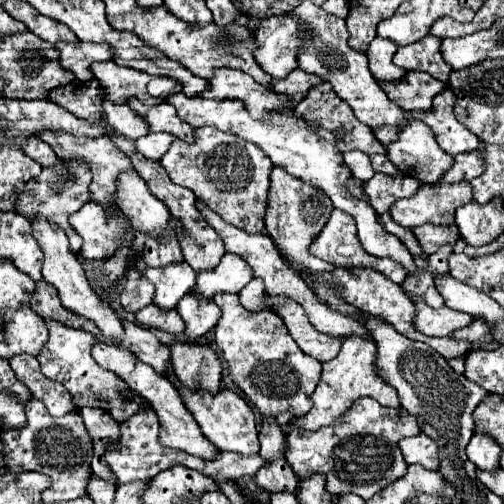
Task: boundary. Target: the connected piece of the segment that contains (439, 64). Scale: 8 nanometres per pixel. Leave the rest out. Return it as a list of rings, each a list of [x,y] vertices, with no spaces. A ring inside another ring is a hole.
[[[424,36],[422,40],[400,46],[398,52],[394,54],[394,64],[404,68],[404,70],[420,70],[432,74],[440,82],[448,82],[448,76],[452,68],[446,64],[440,52],[440,38],[436,36]]]

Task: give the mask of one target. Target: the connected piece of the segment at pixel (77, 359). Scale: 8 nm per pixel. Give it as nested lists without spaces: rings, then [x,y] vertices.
[[[46,320],[48,324],[48,342],[38,354],[38,362],[42,366],[42,374],[50,380],[56,380],[66,386],[66,390],[72,394],[72,404],[76,408],[94,406],[110,412],[118,422],[126,422],[126,418],[138,414],[140,410],[150,410],[152,406],[134,390],[126,386],[122,378],[118,378],[114,372],[108,372],[100,368],[92,358],[92,346],[96,344],[96,338],[84,330],[74,330],[68,326],[62,326],[60,322]]]

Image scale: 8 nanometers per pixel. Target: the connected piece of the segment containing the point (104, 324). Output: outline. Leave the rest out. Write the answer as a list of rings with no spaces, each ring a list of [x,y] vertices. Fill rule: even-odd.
[[[38,216],[34,220],[30,220],[30,222],[32,222],[32,234],[34,234],[38,246],[42,248],[42,252],[44,253],[42,277],[48,284],[52,284],[58,290],[62,304],[68,310],[76,312],[78,316],[84,316],[84,318],[92,320],[102,330],[102,334],[106,334],[108,338],[120,338],[122,336],[122,324],[120,324],[118,314],[112,308],[108,308],[100,300],[100,296],[90,288],[90,284],[86,280],[86,274],[82,270],[82,264],[78,262],[78,254],[74,254],[70,250],[68,238],[66,238],[64,230],[60,226],[50,224],[44,218],[38,218]]]

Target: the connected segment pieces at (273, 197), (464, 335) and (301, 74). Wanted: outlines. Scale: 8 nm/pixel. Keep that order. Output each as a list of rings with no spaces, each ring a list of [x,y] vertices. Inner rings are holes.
[[[274,166],[270,172],[270,190],[268,190],[268,206],[266,206],[266,230],[280,250],[280,254],[288,262],[300,262],[308,266],[308,274],[316,272],[330,272],[332,266],[328,262],[322,262],[320,258],[312,256],[308,252],[310,242],[320,234],[320,230],[326,226],[330,212],[334,210],[330,198],[316,186],[310,186],[294,176],[290,176],[282,166]]]
[[[476,318],[472,322],[472,326],[468,326],[466,330],[458,330],[458,334],[452,334],[452,338],[458,338],[458,340],[468,340],[468,342],[478,342],[478,344],[484,344],[484,342],[492,342],[492,332],[490,332],[490,326],[482,320],[482,318]]]
[[[296,68],[284,80],[280,80],[280,86],[272,84],[272,90],[278,92],[278,94],[292,96],[292,104],[298,104],[302,98],[306,98],[306,94],[312,86],[318,86],[322,82],[324,80],[320,76],[314,76],[314,74],[308,74],[300,68]]]

